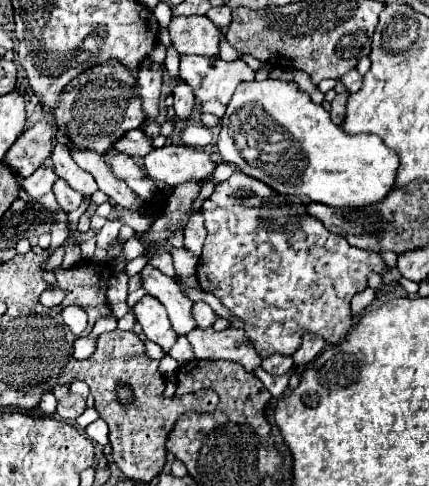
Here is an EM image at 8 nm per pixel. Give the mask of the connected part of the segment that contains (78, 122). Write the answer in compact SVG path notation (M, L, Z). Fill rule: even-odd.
M112 61L112 65L96 65L80 73L66 89L62 89L62 97L58 97L58 105L54 107L54 119L56 127L66 133L70 149L94 149L96 153L106 153L118 137L138 129L144 121L136 77L118 61Z

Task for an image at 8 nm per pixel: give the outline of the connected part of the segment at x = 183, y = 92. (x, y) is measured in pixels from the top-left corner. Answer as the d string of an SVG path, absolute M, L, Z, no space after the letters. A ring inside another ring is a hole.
M178 81L174 87L174 111L180 119L186 119L192 113L194 107L194 93L190 89L190 85L186 85L186 81Z

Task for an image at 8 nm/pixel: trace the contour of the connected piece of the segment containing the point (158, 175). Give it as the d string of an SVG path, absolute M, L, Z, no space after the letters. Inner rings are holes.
M168 143L144 157L148 177L158 185L180 185L184 181L208 181L214 173L214 161L186 145Z

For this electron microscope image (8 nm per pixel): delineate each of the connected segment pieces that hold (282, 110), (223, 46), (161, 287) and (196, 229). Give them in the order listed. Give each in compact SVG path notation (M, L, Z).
M266 79L244 81L234 91L234 97L226 105L226 115L220 119L218 151L224 161L240 167L242 173L256 177L284 195L308 197L308 201L324 203L330 207L362 207L378 203L394 187L396 169L400 165L398 155L382 143L378 135L358 133L348 135L332 123L330 113L314 103L294 81Z
M222 34L220 41L220 54L219 57L225 61L233 61L240 59L241 54L234 49L230 44L228 44L225 36Z
M146 265L140 271L140 277L142 277L142 289L154 295L158 301L162 301L164 307L168 309L168 317L178 335L186 335L188 331L196 329L194 319L190 315L194 303L182 293L182 289L176 285L172 277L166 277L162 271L154 269L152 265Z
M196 213L194 217L190 217L190 221L184 227L184 249L194 253L196 257L200 257L204 239L206 239L206 227L204 227L202 215Z

